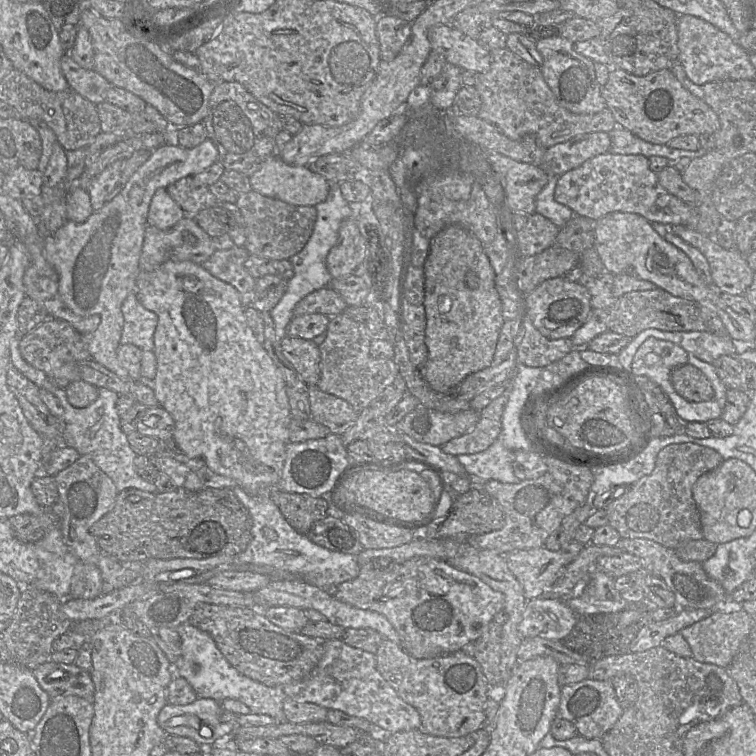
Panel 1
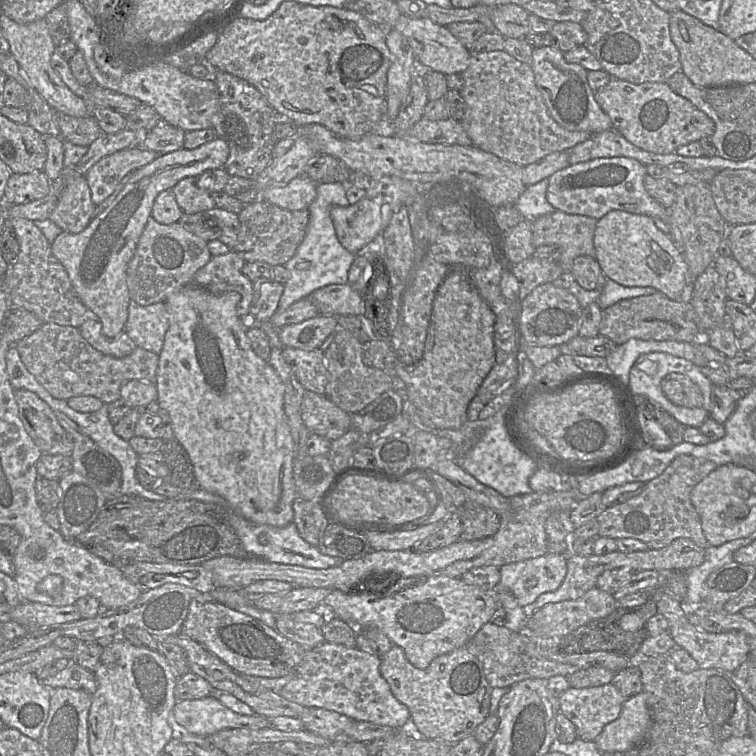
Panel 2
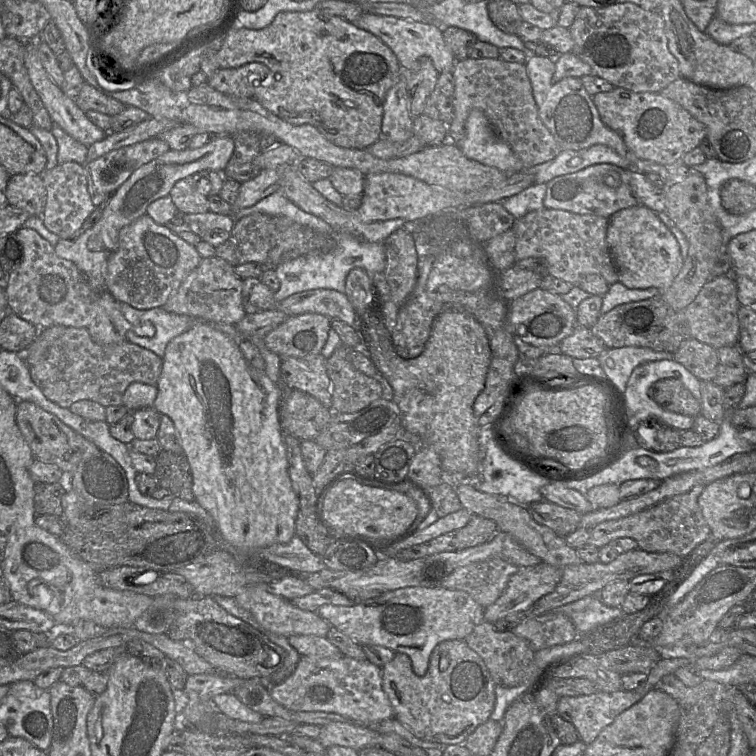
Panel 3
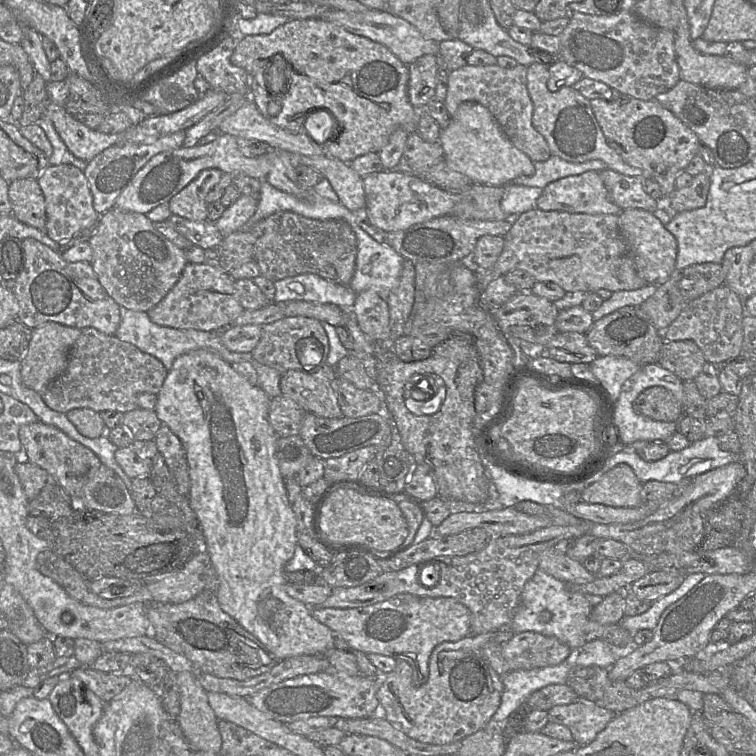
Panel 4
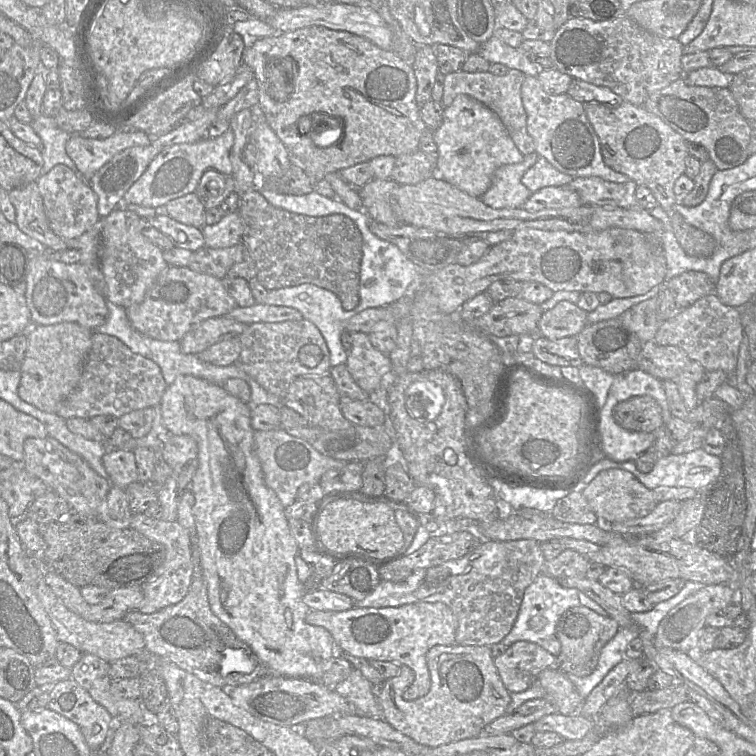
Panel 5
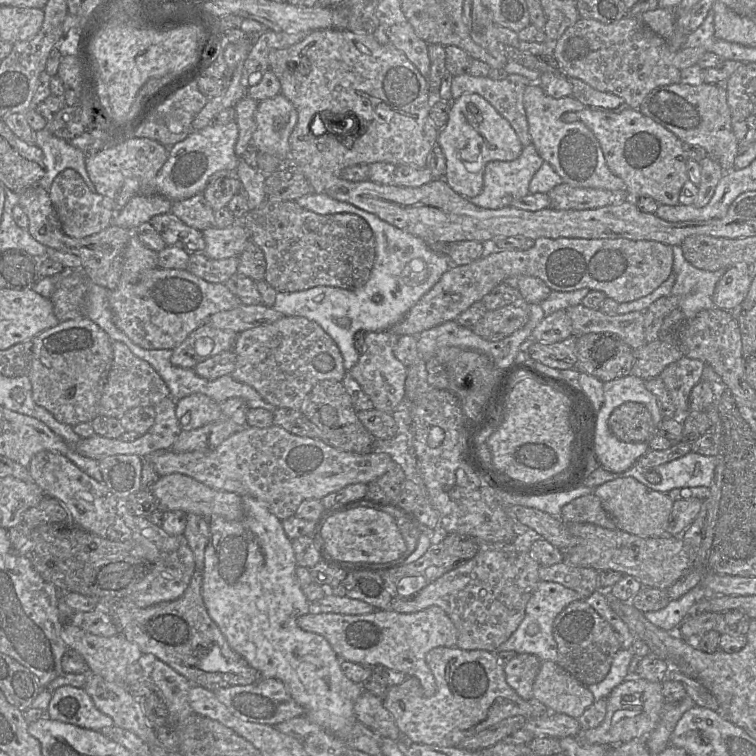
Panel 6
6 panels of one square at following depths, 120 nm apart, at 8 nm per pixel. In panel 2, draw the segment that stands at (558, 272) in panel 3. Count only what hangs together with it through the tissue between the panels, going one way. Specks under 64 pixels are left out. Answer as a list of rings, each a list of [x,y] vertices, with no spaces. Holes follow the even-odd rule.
[[[555,210],[532,221],[532,242],[536,248],[552,244],[560,246],[558,263],[564,271],[571,271],[578,256],[595,258],[596,224],[595,218]]]

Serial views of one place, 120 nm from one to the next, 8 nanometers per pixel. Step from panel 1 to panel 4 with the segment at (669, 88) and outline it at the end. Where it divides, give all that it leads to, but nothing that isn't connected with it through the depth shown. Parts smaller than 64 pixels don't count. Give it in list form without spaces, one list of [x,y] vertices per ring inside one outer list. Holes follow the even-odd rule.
[[[621,95],[616,100],[593,99],[590,104],[609,146],[627,164],[641,169],[644,178],[656,181],[662,198],[668,197],[676,189],[678,174],[698,154],[700,141],[697,135],[655,99],[644,101]]]

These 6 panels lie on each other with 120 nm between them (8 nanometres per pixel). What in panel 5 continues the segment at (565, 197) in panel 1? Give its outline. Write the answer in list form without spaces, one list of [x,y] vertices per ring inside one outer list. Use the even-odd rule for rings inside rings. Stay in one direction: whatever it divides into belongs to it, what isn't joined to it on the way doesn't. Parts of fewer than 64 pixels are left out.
[[[569,185],[544,187],[534,192],[523,204],[528,211],[560,209],[582,205],[579,195]]]

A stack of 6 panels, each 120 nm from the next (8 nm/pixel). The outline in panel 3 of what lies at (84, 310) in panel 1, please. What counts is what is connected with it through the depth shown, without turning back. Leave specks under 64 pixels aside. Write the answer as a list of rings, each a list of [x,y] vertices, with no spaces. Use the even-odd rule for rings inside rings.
[[[229,135],[214,137],[196,149],[170,149],[158,158],[136,169],[131,176],[110,196],[100,220],[79,237],[60,239],[54,247],[58,257],[73,262],[96,290],[106,290],[107,263],[118,246],[120,230],[146,214],[148,206],[166,197],[179,180],[202,170],[222,173],[234,152],[234,139]]]

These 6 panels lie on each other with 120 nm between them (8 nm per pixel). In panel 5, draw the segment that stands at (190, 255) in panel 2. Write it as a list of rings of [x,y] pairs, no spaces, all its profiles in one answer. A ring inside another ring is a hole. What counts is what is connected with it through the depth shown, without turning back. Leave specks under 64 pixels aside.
[[[114,209],[103,221],[100,267],[107,284],[107,299],[123,308],[143,301],[147,290],[167,269],[163,251],[140,231],[141,218],[126,209]]]

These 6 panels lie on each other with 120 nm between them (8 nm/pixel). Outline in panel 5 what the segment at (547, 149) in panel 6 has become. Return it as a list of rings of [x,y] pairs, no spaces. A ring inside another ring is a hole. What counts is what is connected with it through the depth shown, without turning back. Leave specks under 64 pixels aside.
[[[527,75],[522,83],[521,96],[527,114],[527,132],[532,137],[539,157],[546,158],[556,169],[572,176],[599,177],[609,182],[626,183],[630,179],[606,165],[600,140],[589,122],[585,105],[568,93],[547,94],[537,77]]]

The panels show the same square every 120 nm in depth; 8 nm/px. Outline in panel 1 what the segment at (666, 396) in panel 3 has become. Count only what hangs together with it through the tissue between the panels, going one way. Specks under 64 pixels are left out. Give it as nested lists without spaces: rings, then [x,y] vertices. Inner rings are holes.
[[[691,364],[676,366],[670,373],[671,384],[676,393],[689,402],[715,400],[715,391],[709,379]]]

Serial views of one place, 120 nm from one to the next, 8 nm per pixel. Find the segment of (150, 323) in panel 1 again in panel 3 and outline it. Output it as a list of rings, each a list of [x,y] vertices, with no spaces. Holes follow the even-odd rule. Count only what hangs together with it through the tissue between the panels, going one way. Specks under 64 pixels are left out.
[[[121,303],[120,310],[132,327],[144,322],[149,322],[155,327],[156,333],[152,338],[137,336],[130,329],[126,333],[126,341],[150,350],[160,358],[164,357],[168,343],[187,331],[196,321],[187,315],[168,312],[163,307],[138,310]]]

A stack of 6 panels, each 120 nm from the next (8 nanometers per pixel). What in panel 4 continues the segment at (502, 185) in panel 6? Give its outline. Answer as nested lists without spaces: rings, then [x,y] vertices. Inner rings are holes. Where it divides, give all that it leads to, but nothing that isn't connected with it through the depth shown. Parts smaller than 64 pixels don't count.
[[[513,183],[503,187],[504,193],[500,201],[500,208],[509,218],[516,218],[524,212],[535,209],[536,201],[542,193],[542,188]]]

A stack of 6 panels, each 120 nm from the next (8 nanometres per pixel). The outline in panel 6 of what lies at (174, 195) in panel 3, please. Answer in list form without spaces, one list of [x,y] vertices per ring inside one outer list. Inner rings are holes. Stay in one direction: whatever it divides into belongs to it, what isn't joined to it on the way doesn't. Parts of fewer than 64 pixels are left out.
[[[202,193],[187,199],[173,201],[171,211],[187,226],[199,231],[213,227],[214,211]]]

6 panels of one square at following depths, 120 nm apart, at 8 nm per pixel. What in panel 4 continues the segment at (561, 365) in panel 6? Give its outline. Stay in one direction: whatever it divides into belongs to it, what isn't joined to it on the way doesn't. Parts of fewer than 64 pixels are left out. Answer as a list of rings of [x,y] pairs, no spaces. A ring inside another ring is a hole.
[[[558,332],[545,344],[543,356],[559,362],[590,364],[599,355],[589,344],[586,333]]]

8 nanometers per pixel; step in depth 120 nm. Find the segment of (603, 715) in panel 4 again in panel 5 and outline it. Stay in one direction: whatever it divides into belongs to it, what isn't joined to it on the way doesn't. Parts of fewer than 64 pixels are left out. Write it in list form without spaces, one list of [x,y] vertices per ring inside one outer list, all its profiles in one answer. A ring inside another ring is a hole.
[[[553,713],[542,717],[534,726],[536,732],[555,732],[565,740],[580,740],[594,728],[595,719],[580,713],[572,716]]]

